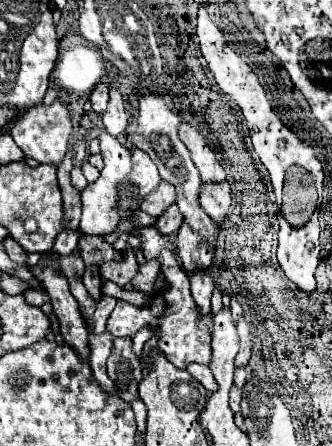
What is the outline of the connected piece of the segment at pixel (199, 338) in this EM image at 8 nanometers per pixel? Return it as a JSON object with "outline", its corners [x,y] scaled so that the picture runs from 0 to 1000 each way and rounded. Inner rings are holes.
{"outline":[[[458,504],[428,509],[428,513],[398,513],[392,522],[422,522],[434,531],[428,540],[428,558],[440,581],[482,581],[482,599],[500,617],[506,643],[482,657],[464,661],[458,679],[440,688],[410,688],[373,675],[355,675],[355,684],[343,688],[343,697],[325,711],[325,742],[343,756],[404,756],[404,747],[422,733],[458,733],[464,751],[482,756],[476,783],[506,800],[506,809],[518,809],[530,823],[560,827],[566,814],[590,809],[590,814],[633,814],[633,733],[639,733],[639,711],[614,711],[596,715],[602,702],[578,675],[572,661],[572,635],[566,635],[566,617],[554,612],[554,603],[542,599],[542,590],[530,585],[524,572],[524,549],[482,527]]]}

